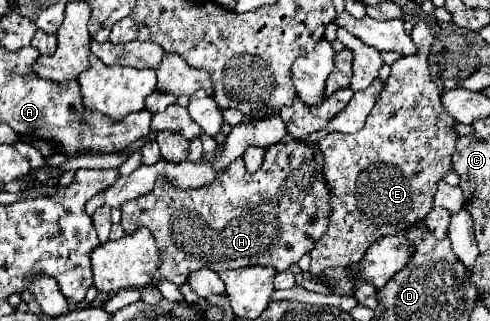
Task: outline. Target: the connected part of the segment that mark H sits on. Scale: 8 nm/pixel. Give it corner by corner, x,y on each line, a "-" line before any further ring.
286,135
280,145
270,145
264,153
264,163
256,173
248,173
242,161
232,161
224,173
212,185
202,185
200,189
180,189
164,177
156,179
152,191
144,193
136,201
122,205
122,227
126,233
134,233
138,227
148,227
162,249
162,265
154,273
150,285
156,287
156,281
170,281
174,285
186,283
192,271
202,267
224,271
248,265
268,265
278,271
286,271
292,263
312,251
320,235
326,233
330,225
330,193
322,175
324,157
320,157
318,145
308,145
300,139

